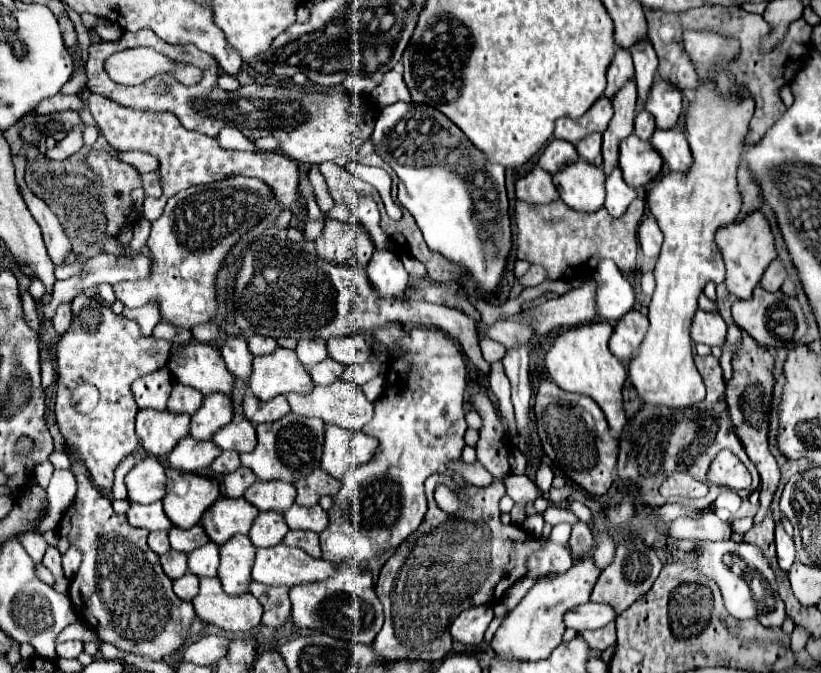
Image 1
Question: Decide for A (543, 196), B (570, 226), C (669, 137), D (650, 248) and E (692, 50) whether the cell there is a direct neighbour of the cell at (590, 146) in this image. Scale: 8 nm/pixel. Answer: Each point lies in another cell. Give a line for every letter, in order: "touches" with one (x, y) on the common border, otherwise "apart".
A: apart
B: apart
C: apart
D: apart
E: apart

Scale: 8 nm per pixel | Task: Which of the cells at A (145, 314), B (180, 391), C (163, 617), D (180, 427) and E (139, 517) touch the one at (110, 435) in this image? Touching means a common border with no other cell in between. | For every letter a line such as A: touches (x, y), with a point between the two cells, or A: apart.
A: touches (137, 323)
B: apart
C: touches (86, 470)
D: touches (135, 427)
E: apart

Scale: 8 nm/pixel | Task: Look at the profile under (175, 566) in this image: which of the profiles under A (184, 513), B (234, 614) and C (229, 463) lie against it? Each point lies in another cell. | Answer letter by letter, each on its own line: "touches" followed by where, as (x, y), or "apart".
A: apart
B: apart
C: apart

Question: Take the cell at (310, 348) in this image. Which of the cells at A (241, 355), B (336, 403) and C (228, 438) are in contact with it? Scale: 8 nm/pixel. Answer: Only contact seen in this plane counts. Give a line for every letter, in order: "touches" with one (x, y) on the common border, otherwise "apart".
A: apart
B: apart
C: apart

